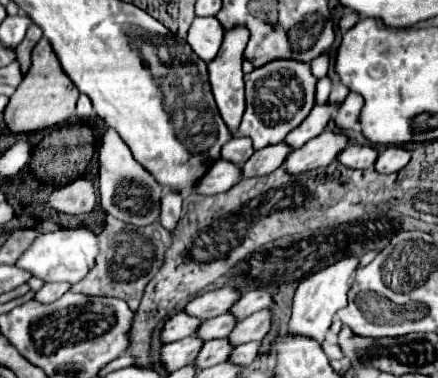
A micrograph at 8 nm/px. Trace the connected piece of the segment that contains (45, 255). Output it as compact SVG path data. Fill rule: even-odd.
M62 228L56 232L44 232L34 238L30 248L18 258L16 266L30 272L32 276L44 282L68 282L74 284L86 276L86 272L94 266L94 258L98 254L96 236L86 228Z

